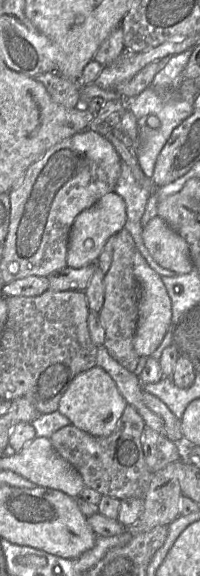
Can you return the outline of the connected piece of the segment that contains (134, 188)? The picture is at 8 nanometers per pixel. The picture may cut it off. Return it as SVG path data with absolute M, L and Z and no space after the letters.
M121 162L121 172L114 191L124 200L126 205L126 223L124 228L132 236L137 250L146 263L160 276L172 277L175 273L158 265L145 247L141 218L144 214L151 191L142 187L133 177L131 168Z

